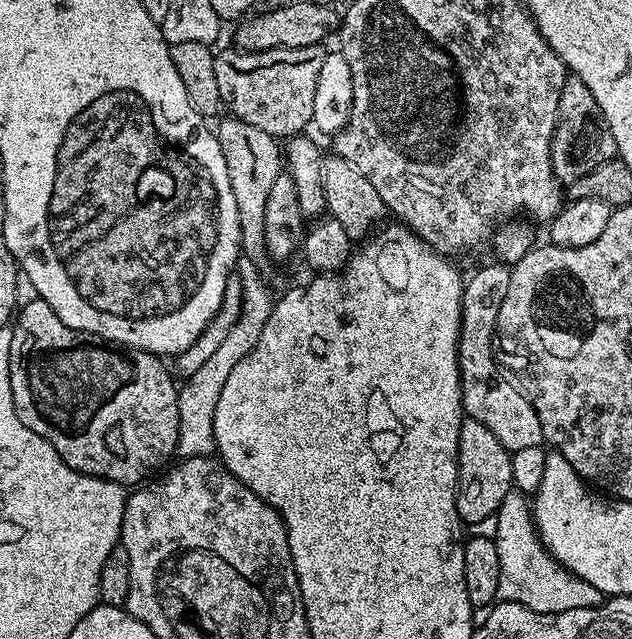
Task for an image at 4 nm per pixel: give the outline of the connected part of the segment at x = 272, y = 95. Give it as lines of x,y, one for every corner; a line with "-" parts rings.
305,46
304,48
280,48
274,50
218,50
214,56
216,64
216,84
220,87
220,96
225,109
233,117
268,132
279,140
289,140
301,135
302,130
314,121
316,104
316,86
320,80
320,70
326,60
327,51
322,46

